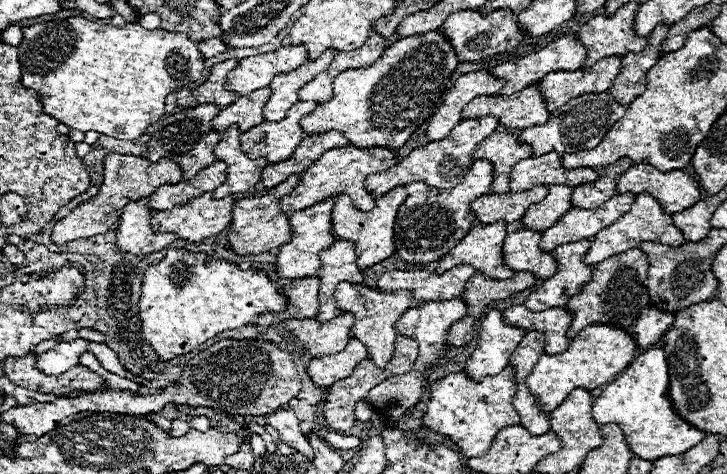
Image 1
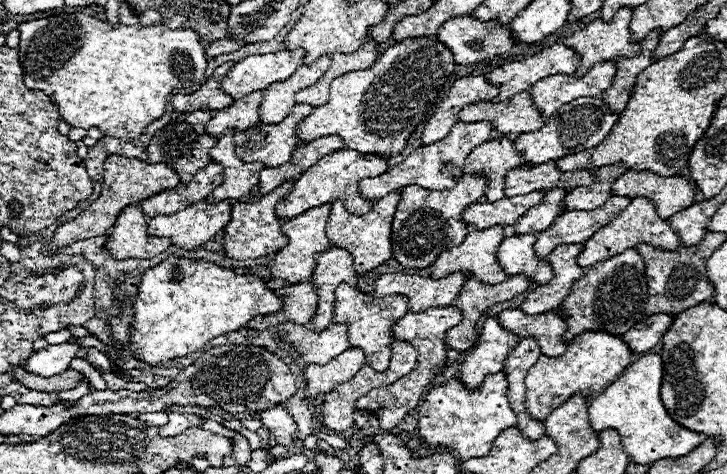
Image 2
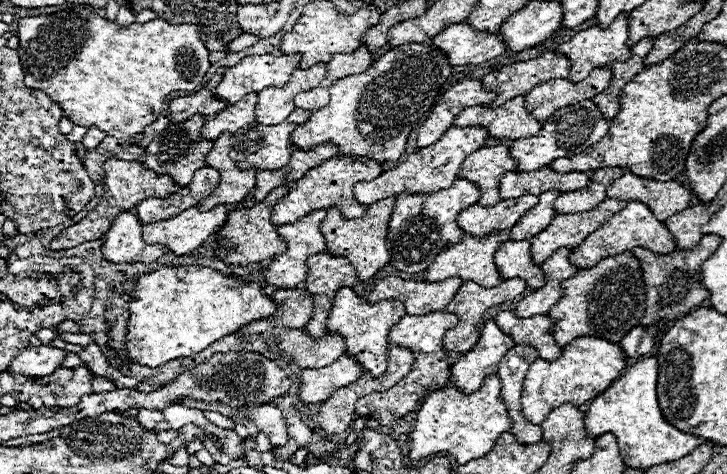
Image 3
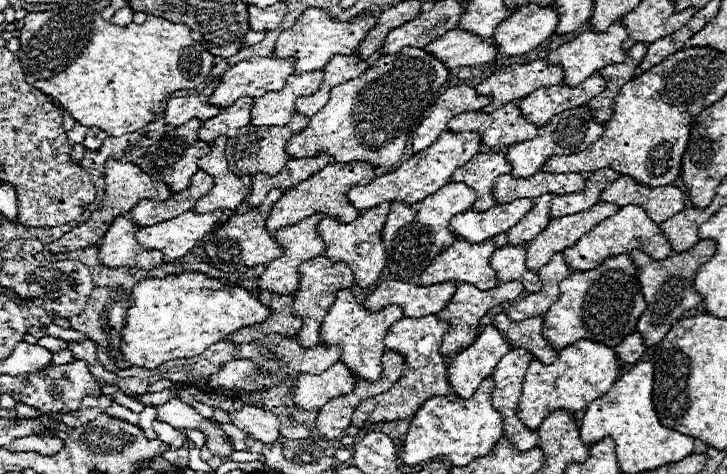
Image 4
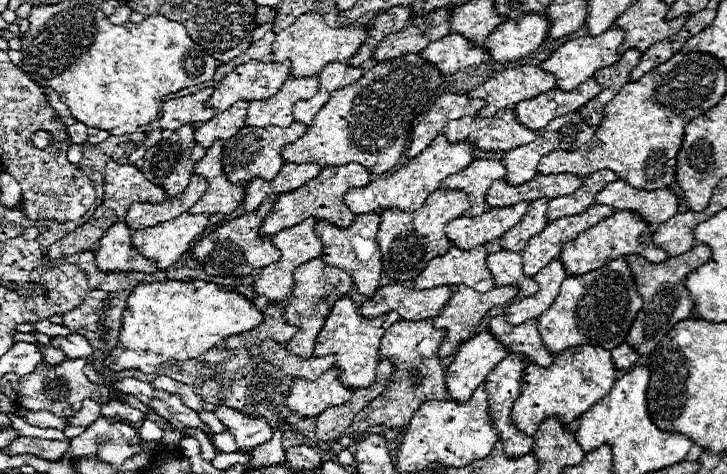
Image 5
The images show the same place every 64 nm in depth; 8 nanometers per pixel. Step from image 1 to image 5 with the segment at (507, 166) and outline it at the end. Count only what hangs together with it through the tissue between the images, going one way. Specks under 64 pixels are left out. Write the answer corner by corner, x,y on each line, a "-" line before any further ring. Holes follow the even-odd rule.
474,160
468,168
452,178
444,178
440,184
442,190
464,190
470,200
470,210
464,216
480,216
488,210
484,204
484,194
492,186
494,180
504,178
506,170
496,160

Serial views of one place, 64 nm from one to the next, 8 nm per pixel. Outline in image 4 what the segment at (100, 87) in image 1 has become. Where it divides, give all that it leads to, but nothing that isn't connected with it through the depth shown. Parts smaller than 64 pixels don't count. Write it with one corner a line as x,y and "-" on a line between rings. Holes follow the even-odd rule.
74,2
48,12
30,12
24,18
24,28
20,30
18,58
32,86
56,98
82,126
96,126
110,136
140,130
156,118
162,100
170,92
196,88
214,68
214,56
192,40
188,26
168,22
160,16
148,16
144,24
132,22
122,28
106,22
90,4
84,2

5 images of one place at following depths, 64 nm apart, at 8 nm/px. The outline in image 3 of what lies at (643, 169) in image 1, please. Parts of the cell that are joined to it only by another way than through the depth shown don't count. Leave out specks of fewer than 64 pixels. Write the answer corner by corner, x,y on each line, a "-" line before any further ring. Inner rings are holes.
628,172
610,184
606,196
624,202
634,202
634,200
644,202
660,222
688,208
692,200
690,190
674,180
652,182
652,180
636,178
634,174

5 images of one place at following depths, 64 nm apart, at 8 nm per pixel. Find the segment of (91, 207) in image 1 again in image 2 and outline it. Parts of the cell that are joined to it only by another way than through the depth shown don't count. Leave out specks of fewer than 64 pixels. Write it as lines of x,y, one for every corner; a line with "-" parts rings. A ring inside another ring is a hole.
108,156
106,162
104,162
104,184
102,184
100,198
96,198
76,220
58,226
50,246
58,250
58,248
70,246
70,244
74,244
78,240
88,240
88,238
96,238
96,236
108,234
112,230
112,226
114,226
114,220
118,218
118,214
126,206
140,204
144,198
148,198
152,194
160,194
160,190
172,188
176,184
180,184
178,174
172,172
164,164
146,164
146,162
138,160
138,158

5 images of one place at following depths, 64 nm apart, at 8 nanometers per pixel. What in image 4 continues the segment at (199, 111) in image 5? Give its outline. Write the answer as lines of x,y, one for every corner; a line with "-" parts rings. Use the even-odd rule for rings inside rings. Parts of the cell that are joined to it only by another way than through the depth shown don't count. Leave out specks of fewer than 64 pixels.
218,78
212,80
208,88
198,92
198,96
170,98
166,102
166,108
164,108
164,122
170,124
170,126
182,126
192,118
198,118
198,120
204,122
204,120
214,118
216,114
220,114
218,106
212,106
212,104
204,102
214,92
216,86
218,86

